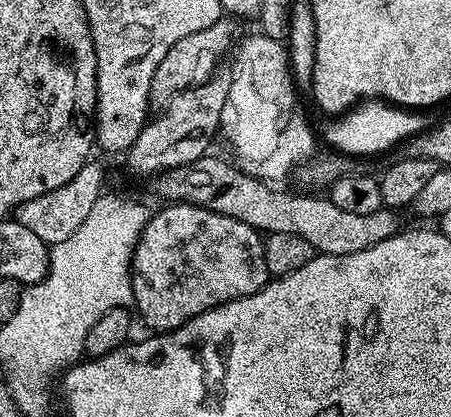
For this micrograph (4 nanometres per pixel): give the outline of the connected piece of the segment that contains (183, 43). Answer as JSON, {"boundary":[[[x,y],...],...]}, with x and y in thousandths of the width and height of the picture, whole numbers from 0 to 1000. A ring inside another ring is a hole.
{"boundary":[[[494,46],[470,55],[470,65],[452,65],[452,74],[426,74],[426,84],[408,84],[408,94],[392,98],[373,122],[373,132],[364,132],[364,141],[355,141],[355,161],[346,161],[333,201],[333,252],[339,259],[346,257],[344,264],[357,266],[390,225],[435,209],[477,182],[481,165],[475,163],[481,161],[483,144],[510,115],[512,125],[530,96],[528,60],[525,48]]]}

